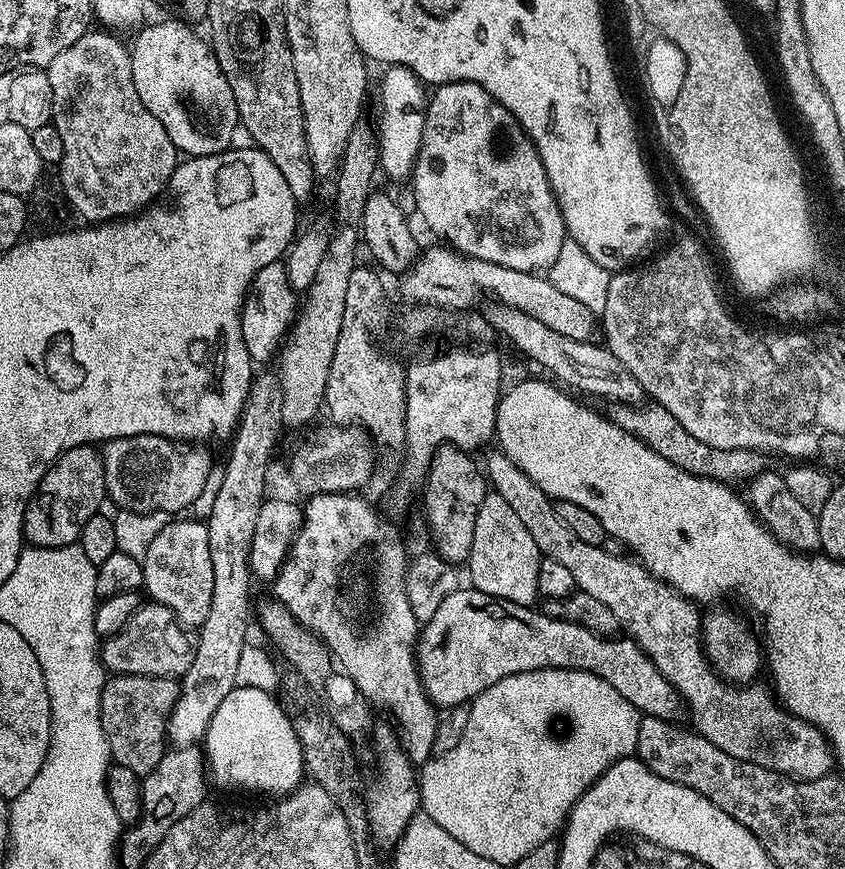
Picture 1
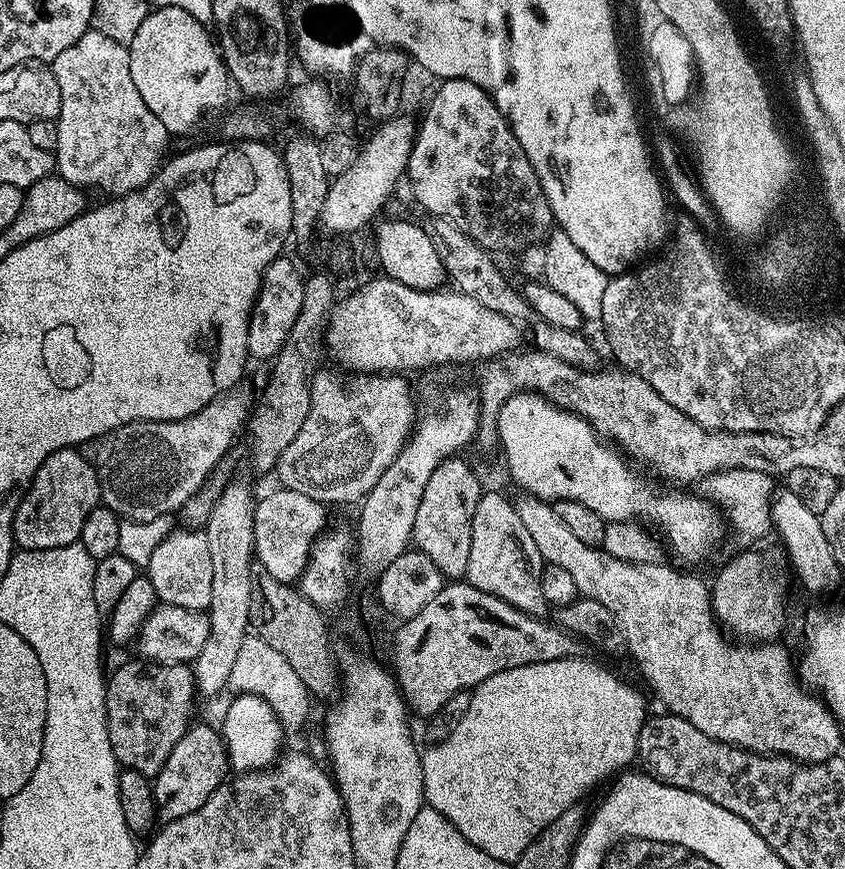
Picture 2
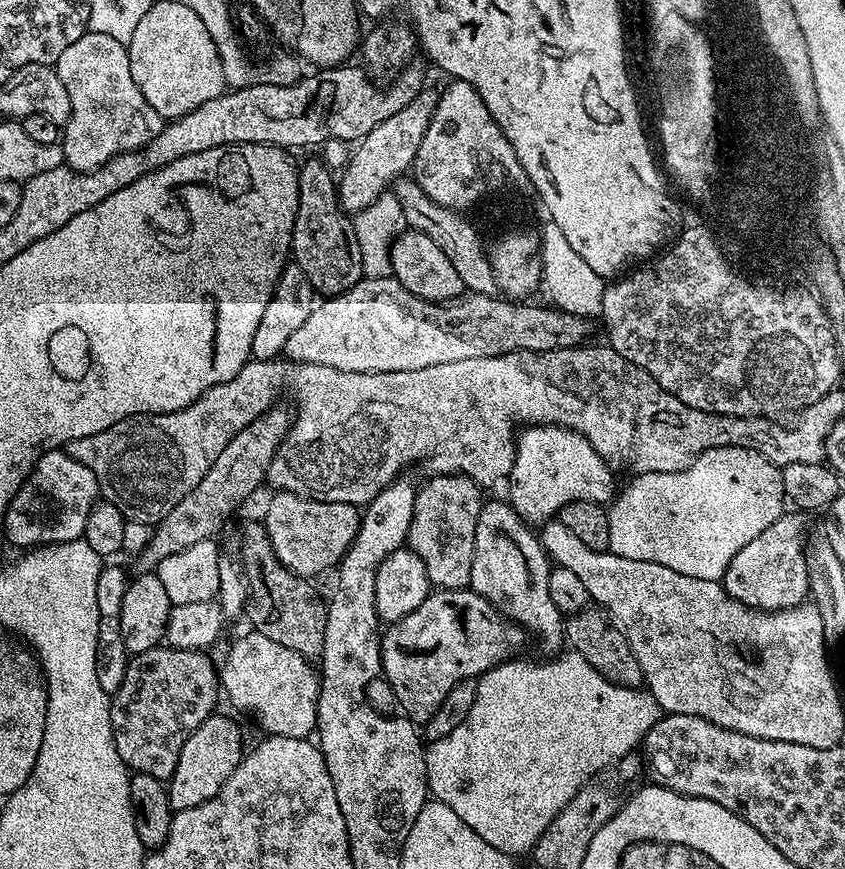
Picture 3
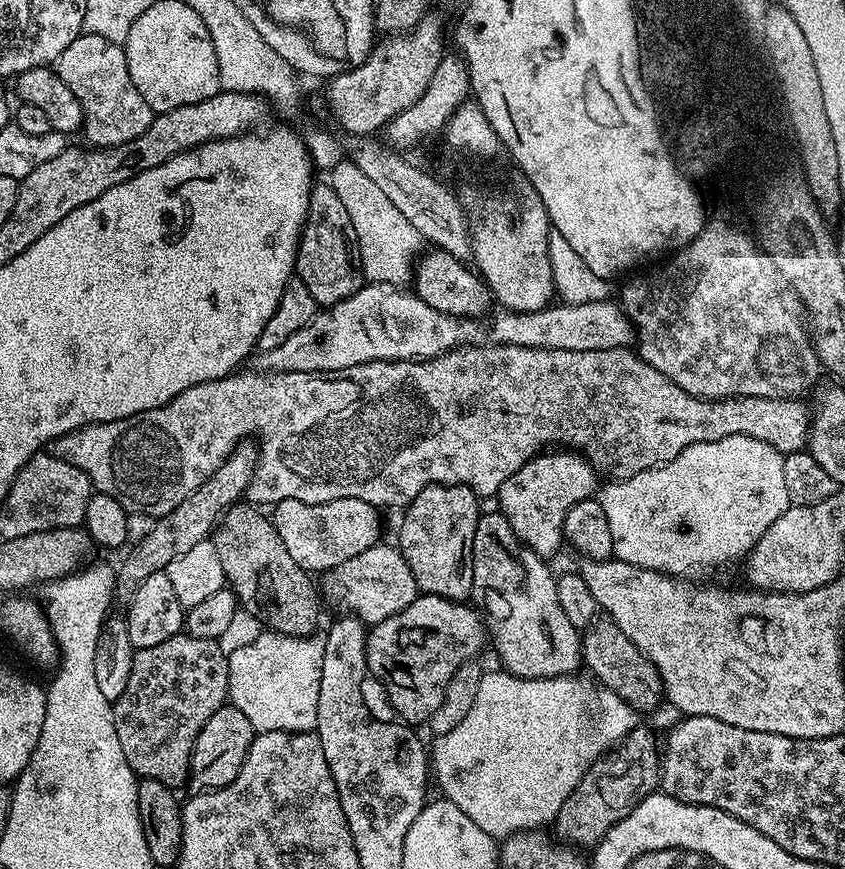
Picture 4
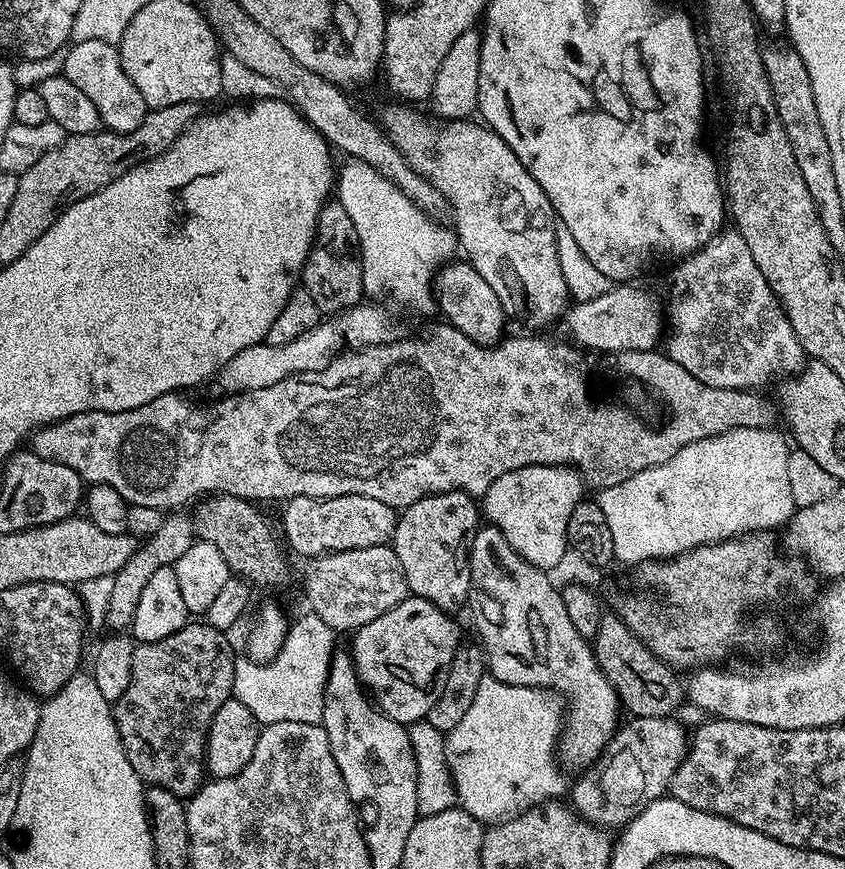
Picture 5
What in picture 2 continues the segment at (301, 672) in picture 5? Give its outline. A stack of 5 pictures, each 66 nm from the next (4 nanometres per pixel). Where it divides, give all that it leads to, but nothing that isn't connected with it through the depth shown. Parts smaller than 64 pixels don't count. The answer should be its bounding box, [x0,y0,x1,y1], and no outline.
[230,634,314,733]

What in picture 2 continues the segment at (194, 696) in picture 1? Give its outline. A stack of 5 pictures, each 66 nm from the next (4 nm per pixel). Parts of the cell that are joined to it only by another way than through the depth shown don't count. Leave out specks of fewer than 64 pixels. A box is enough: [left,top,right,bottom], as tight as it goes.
[194,479,256,697]

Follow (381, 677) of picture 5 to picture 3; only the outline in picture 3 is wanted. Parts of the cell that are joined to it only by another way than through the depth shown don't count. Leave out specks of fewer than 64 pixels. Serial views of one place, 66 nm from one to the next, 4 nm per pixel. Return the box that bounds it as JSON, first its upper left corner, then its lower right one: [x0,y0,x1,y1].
[380,588,526,726]

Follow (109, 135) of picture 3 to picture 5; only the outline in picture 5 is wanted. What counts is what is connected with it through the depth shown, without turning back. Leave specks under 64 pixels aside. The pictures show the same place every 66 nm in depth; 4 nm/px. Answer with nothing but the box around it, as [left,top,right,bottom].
[62,40,150,132]

